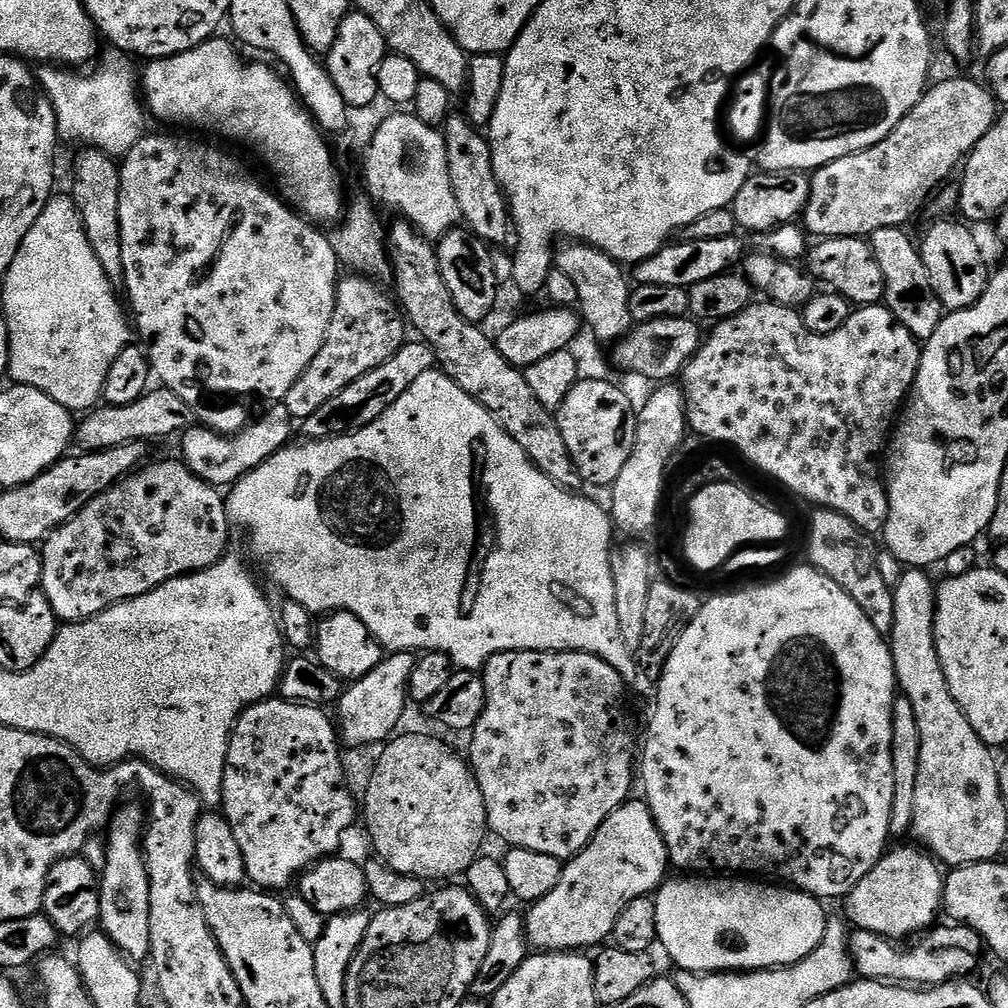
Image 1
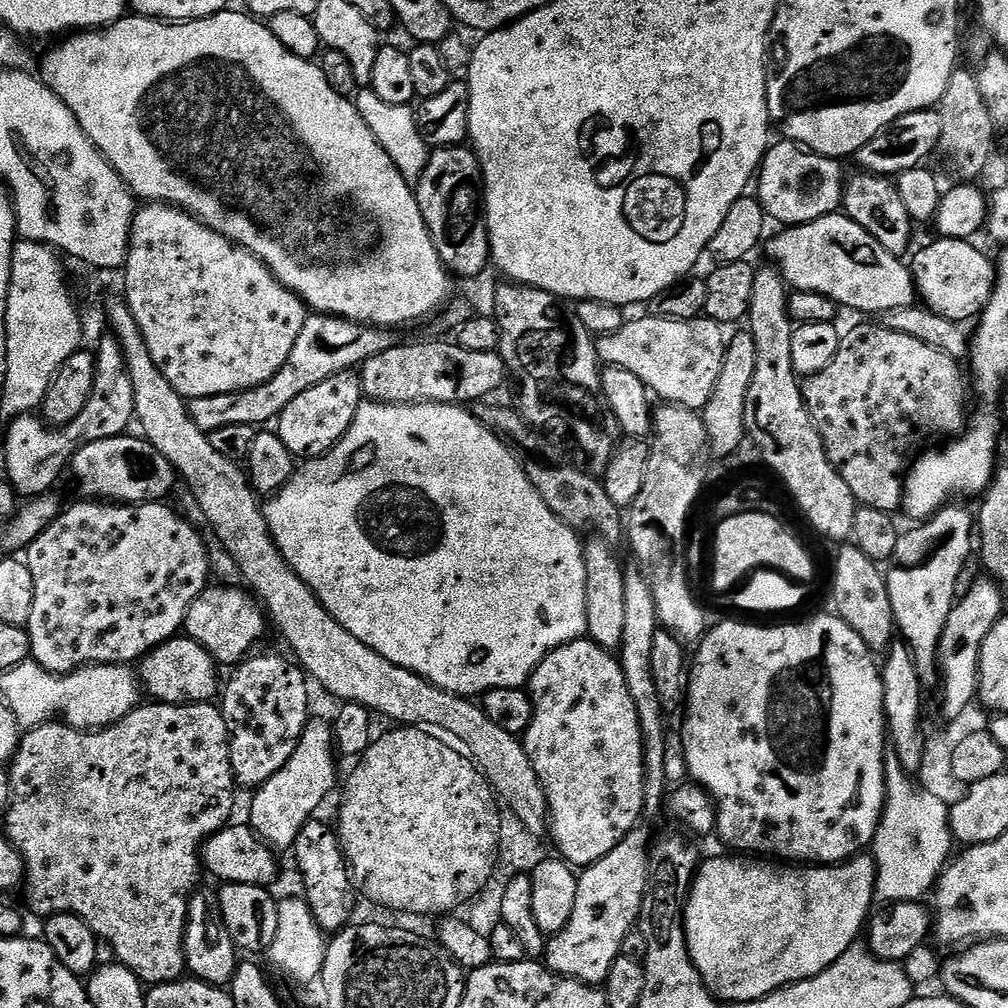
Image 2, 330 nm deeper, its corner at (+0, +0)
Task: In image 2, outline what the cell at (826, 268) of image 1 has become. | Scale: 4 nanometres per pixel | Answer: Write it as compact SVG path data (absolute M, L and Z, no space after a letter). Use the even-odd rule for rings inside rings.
M936 238L933 244L925 248L915 249L916 257L910 260L912 281L916 283L916 294L919 303L929 308L941 318L950 318L950 322L964 324L968 320L975 321L992 297L994 283L994 260L987 256L980 248L975 248L972 240L946 240Z

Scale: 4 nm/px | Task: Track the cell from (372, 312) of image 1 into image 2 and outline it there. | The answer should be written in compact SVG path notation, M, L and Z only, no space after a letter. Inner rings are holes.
M355 371L334 374L334 378L326 378L326 382L318 382L318 386L298 394L298 398L294 398L294 402L290 402L286 410L282 410L282 414L275 421L274 431L282 438L282 442L286 442L286 448L297 461L317 460L326 455L331 448L338 446L338 442L350 430L354 414L358 414L360 405L365 403L365 400L364 387L361 386L359 375Z

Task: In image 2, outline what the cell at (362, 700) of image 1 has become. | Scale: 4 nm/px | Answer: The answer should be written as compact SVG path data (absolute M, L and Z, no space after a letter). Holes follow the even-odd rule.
M309 719L306 730L298 742L298 750L294 750L294 758L290 758L290 762L286 762L286 766L282 770L278 770L278 774L274 774L274 778L270 778L251 793L252 820L250 819L250 827L252 831L257 836L261 836L266 843L272 845L273 849L291 849L296 843L298 834L302 834L302 828L319 813L316 811L323 806L324 799L335 790L336 760L338 761L338 752L334 747L333 725L329 721L327 724L324 720Z

